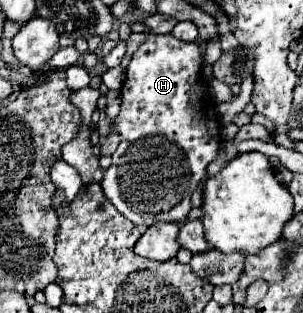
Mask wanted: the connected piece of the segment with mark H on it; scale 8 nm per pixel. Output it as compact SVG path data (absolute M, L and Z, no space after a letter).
M150 34L146 38L146 42L134 52L134 56L130 60L130 66L126 70L126 80L124 80L124 86L122 86L120 114L114 118L114 128L120 134L120 144L118 144L116 152L112 154L112 166L104 172L104 178L102 178L100 184L102 184L104 196L114 204L114 208L122 216L126 216L130 222L134 222L136 226L152 226L152 224L156 224L160 220L164 220L164 222L184 222L188 212L192 210L192 202L190 202L192 192L196 190L198 182L202 178L206 178L208 164L214 162L216 156L218 156L218 150L220 150L220 128L216 124L216 102L210 96L208 84L202 80L200 66L202 66L202 48L200 48L200 44L198 42L180 42L172 34L162 34L162 36Z

